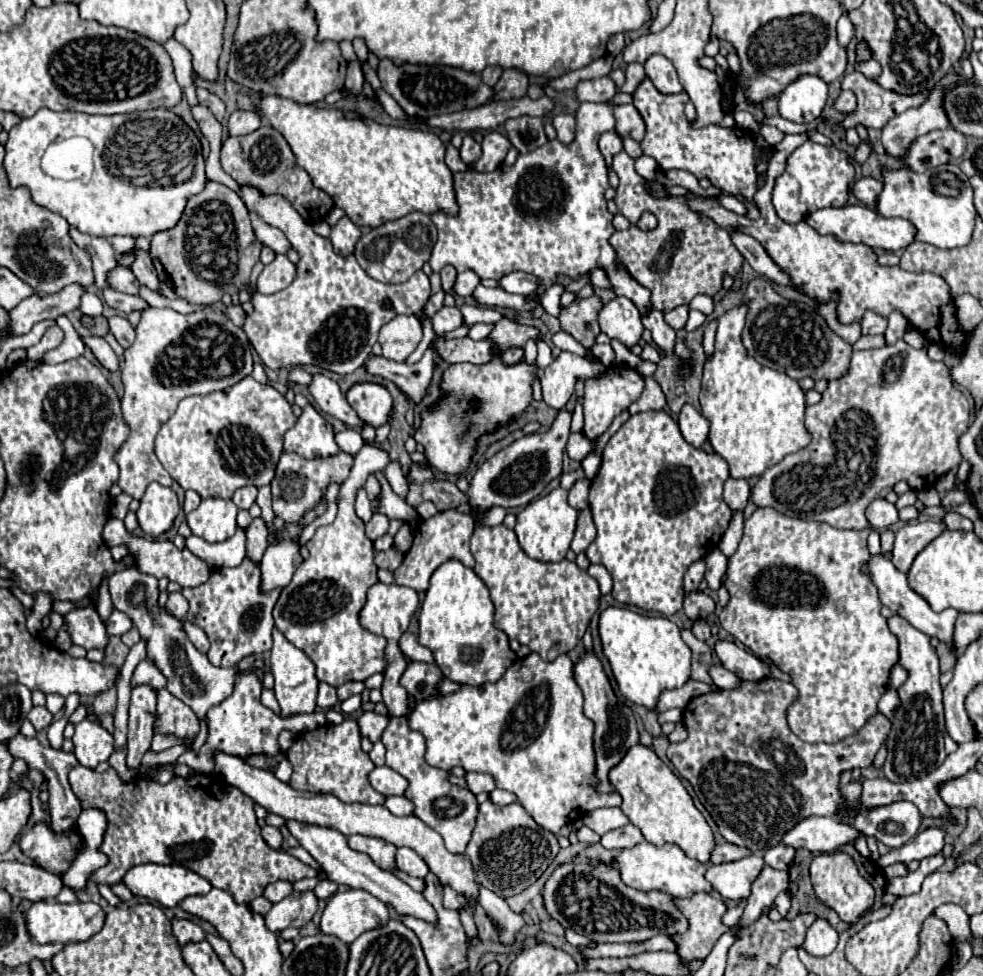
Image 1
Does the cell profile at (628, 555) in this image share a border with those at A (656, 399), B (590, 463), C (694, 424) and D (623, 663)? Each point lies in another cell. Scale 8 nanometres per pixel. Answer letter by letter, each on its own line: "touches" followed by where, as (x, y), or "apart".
A: touches (646, 411)
B: touches (598, 469)
C: touches (683, 435)
D: touches (657, 614)

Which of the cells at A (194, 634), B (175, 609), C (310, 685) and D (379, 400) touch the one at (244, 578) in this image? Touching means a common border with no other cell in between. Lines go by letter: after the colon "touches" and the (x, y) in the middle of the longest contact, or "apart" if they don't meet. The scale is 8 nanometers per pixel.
A: touches (201, 629)
B: touches (187, 601)
C: touches (272, 640)
D: apart

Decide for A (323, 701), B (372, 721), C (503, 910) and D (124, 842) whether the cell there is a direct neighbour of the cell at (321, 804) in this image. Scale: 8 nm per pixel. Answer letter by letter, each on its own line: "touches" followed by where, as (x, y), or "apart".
A: apart
B: apart
C: touches (477, 894)
D: touches (235, 787)

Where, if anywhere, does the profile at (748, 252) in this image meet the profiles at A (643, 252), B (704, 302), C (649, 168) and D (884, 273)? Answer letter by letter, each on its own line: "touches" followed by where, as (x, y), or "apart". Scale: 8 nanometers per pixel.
A: touches (735, 246)
B: apart
C: apart
D: touches (765, 251)

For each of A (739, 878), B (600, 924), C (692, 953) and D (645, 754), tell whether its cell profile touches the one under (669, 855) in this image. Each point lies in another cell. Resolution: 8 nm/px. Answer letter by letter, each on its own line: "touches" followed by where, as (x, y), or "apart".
A: touches (707, 879)
B: touches (635, 887)
C: touches (692, 895)
D: touches (680, 848)

